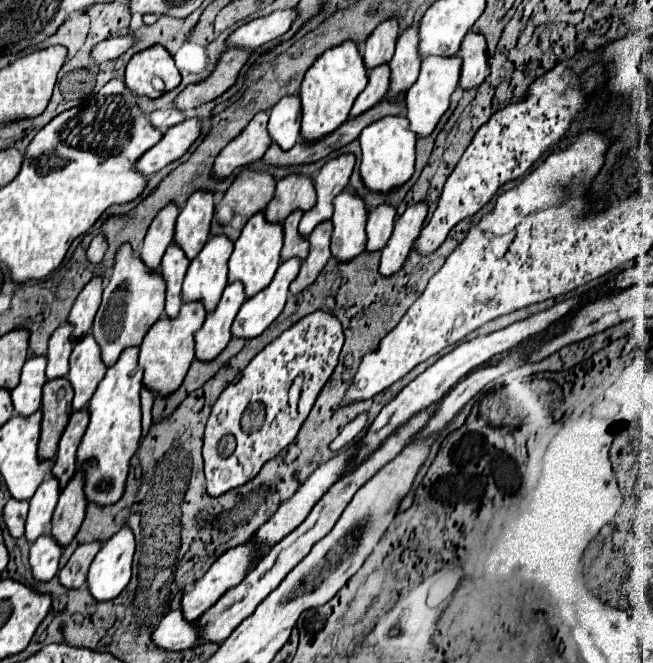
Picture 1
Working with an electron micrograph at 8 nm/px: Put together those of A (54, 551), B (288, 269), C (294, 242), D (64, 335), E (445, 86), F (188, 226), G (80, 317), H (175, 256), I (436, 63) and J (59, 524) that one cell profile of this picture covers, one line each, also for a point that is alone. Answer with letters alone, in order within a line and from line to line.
A
B
C
D
E I
F
G
H
J

